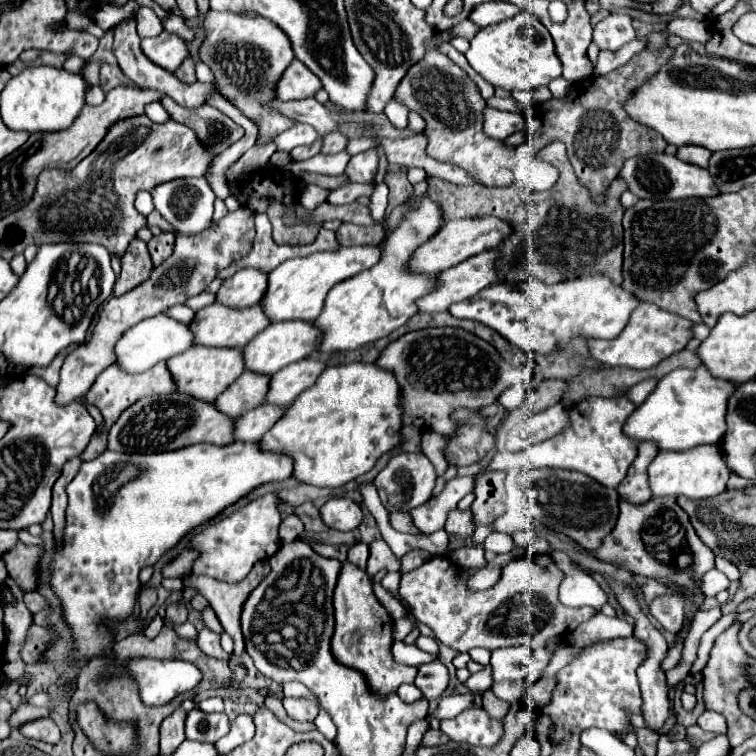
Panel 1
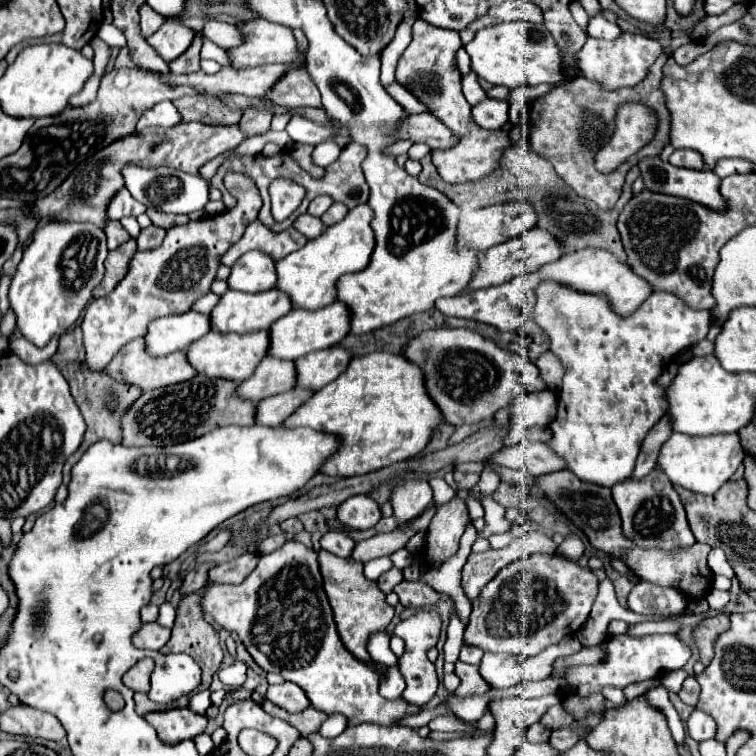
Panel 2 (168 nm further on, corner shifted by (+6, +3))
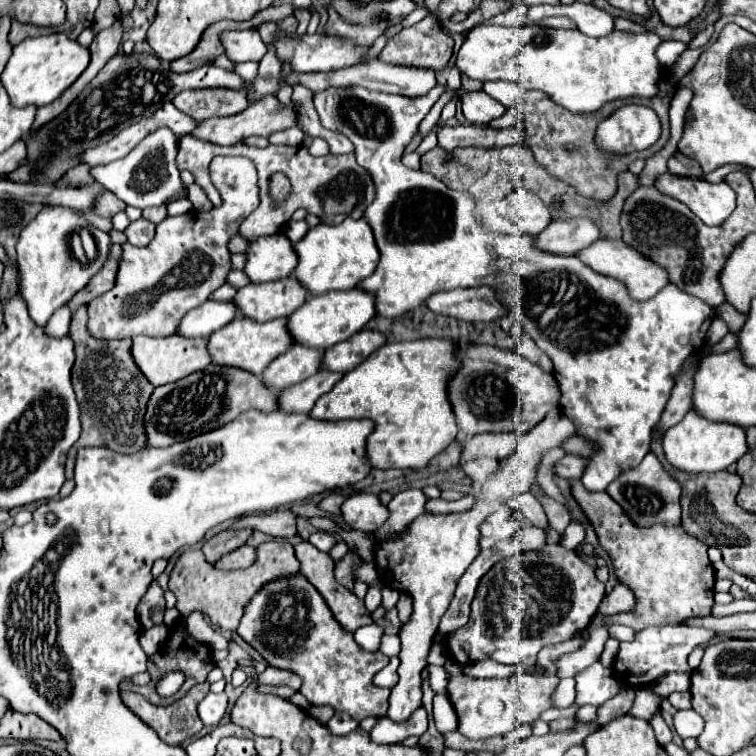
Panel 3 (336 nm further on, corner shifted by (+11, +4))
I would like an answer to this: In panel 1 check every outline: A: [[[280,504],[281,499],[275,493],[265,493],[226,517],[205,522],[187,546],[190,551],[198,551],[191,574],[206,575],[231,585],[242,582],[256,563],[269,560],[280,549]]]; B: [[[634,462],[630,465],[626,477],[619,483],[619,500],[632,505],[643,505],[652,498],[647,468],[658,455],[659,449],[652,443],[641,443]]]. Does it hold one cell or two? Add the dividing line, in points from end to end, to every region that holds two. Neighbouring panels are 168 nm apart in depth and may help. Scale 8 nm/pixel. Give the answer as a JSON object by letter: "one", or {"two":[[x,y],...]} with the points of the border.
{"A":"one","B":"one"}

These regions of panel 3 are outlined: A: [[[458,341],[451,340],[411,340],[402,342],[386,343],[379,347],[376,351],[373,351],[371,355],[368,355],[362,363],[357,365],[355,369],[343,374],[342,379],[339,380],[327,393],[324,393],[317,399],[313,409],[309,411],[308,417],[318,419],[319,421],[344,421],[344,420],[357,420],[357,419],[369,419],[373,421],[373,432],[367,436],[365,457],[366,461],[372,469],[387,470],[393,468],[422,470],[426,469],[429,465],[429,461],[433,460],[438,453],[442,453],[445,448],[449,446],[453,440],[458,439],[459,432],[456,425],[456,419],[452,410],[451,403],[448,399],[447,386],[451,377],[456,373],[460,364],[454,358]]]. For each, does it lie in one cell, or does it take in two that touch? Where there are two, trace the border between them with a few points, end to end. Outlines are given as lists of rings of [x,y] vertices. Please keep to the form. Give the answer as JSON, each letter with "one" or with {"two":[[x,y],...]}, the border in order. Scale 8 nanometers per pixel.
{"A":"one"}

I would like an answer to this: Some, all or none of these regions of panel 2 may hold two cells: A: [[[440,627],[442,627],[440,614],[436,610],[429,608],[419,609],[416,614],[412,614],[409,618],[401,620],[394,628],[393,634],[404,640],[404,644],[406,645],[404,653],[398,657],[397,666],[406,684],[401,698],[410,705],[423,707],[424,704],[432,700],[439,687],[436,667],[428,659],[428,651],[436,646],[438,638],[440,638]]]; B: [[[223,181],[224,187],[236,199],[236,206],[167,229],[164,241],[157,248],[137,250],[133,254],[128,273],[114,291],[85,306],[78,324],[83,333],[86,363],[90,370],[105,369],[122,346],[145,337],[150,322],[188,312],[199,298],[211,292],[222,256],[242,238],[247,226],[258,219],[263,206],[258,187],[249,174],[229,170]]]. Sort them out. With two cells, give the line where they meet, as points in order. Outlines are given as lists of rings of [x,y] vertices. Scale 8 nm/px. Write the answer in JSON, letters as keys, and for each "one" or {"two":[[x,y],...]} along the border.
{"A":"one","B":"one"}

